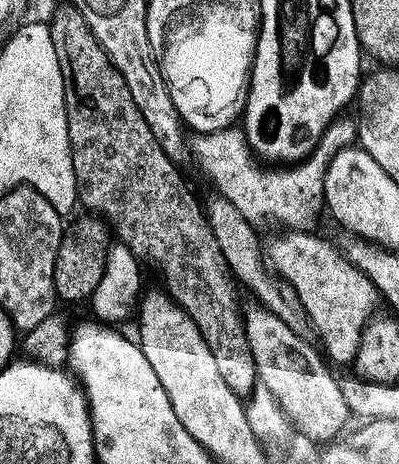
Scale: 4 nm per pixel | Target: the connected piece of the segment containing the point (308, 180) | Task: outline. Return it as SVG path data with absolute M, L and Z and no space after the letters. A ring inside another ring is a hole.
M346 119L335 120L305 160L283 168L267 168L259 163L246 141L245 131L238 126L225 128L223 132L205 133L206 144L198 144L195 148L193 145L192 156L198 159L203 174L222 191L219 193L225 199L236 206L245 220L253 224L264 219L274 220L290 228L286 230L308 232L315 229L312 227L326 210L325 178L331 162L342 150L359 143L359 121Z

